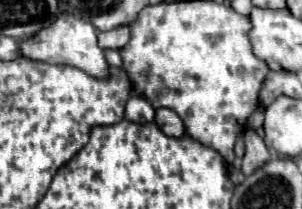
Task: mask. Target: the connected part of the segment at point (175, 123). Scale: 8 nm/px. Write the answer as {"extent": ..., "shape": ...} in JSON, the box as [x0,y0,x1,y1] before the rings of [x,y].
{"extent":[154,109,184,137],"shape":[[[156,109],[154,123],[168,137],[182,137],[184,135],[184,123],[182,123],[182,119],[172,109]]]}

